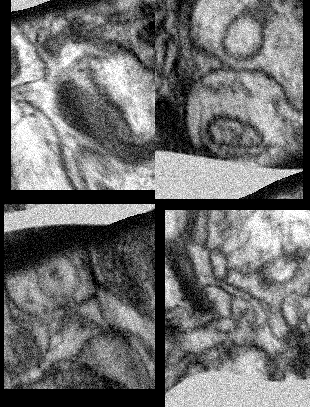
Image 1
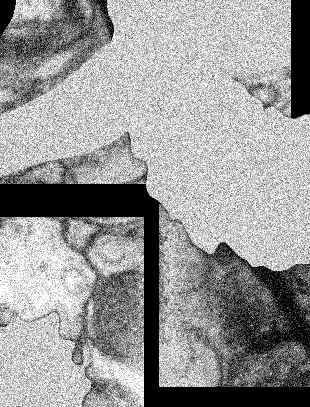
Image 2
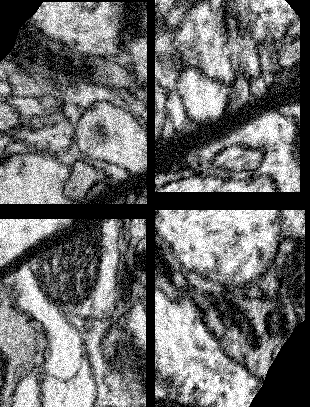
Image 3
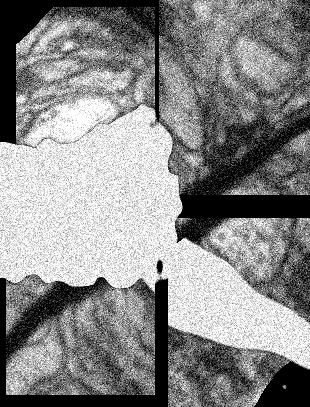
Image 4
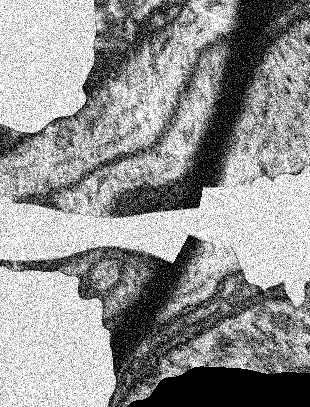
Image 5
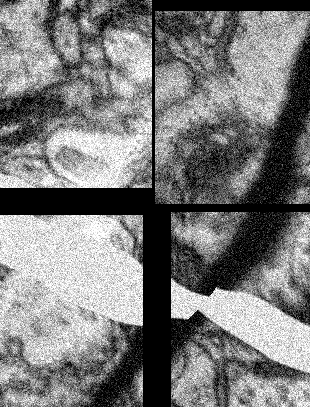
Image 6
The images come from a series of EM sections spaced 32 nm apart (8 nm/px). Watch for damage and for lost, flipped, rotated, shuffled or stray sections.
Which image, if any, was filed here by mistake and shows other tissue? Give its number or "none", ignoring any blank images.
5

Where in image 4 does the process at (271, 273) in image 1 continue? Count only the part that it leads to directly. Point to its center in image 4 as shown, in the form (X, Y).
(270, 72)

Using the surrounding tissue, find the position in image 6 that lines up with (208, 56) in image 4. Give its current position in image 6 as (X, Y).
(101, 93)

